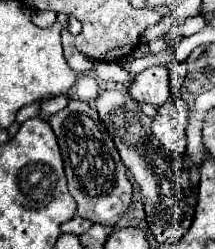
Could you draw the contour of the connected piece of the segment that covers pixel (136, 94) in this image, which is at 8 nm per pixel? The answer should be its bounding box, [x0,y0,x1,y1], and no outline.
[128,65,172,107]

